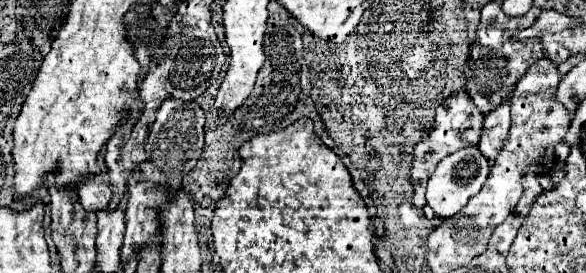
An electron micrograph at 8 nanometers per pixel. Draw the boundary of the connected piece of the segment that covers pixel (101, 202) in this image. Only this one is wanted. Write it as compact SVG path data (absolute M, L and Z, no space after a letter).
M100 155L100 173L94 175L92 179L86 179L84 183L80 183L78 195L80 195L80 203L86 211L96 213L96 211L102 211L108 207L108 203L112 199L112 187L108 181L108 171L106 171L102 155Z

